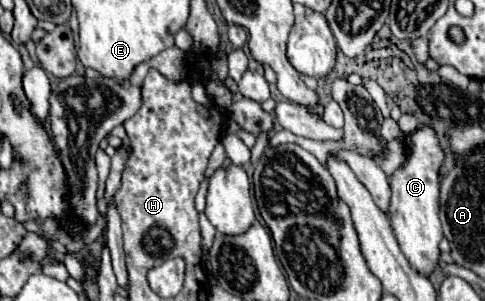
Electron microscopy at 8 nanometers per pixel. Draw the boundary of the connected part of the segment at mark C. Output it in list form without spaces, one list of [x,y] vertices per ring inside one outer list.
[[[430,124],[416,128],[410,134],[410,146],[406,148],[406,162],[394,170],[390,176],[392,202],[390,202],[390,224],[398,238],[398,244],[410,264],[424,276],[438,266],[438,242],[442,236],[442,226],[438,218],[438,188],[440,188],[440,168],[444,166],[446,154],[438,140],[436,130]]]

